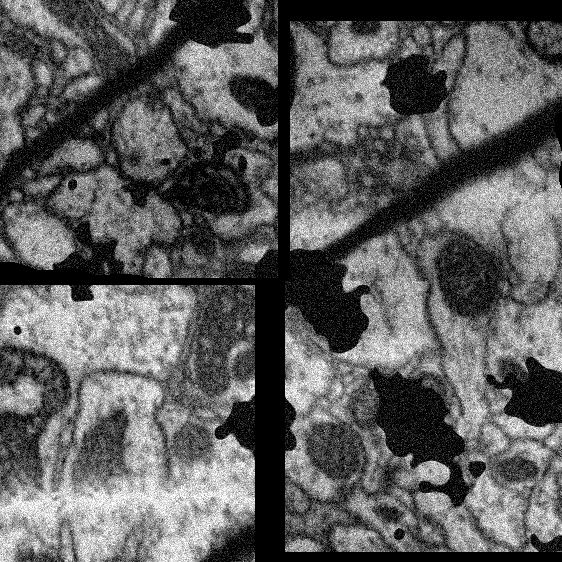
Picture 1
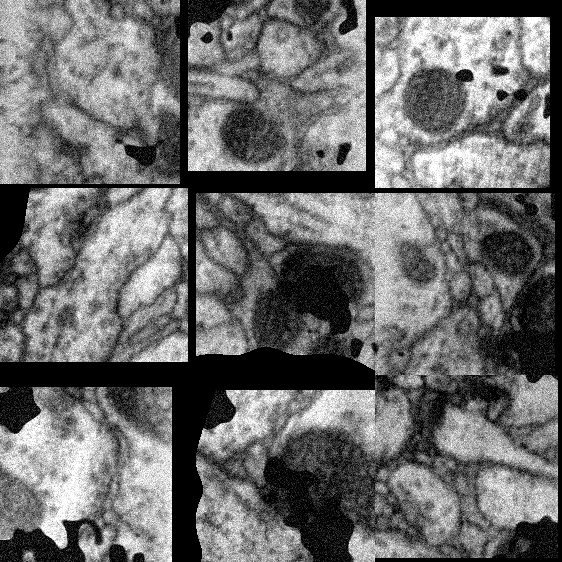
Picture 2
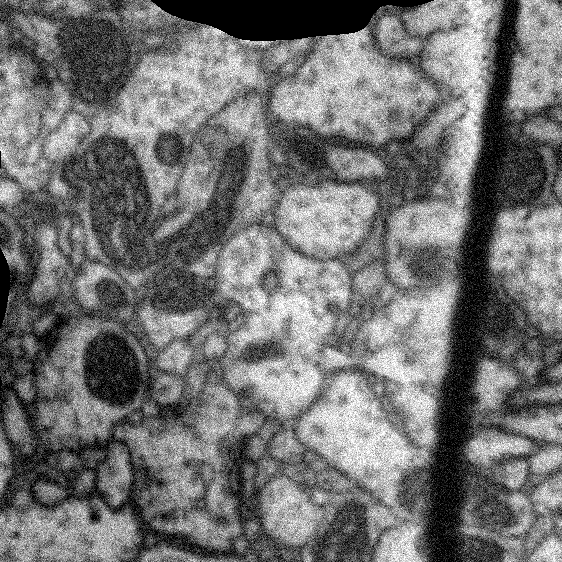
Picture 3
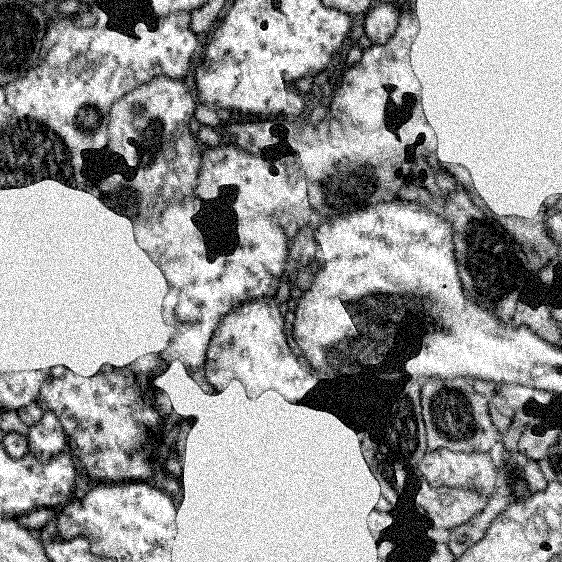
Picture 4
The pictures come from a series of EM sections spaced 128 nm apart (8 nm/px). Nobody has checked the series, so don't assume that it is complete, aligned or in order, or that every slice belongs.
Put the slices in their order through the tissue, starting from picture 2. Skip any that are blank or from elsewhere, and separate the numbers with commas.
2, 3, 4, 1

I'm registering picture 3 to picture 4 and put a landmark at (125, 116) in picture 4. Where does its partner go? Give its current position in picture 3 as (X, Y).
(201, 145)

